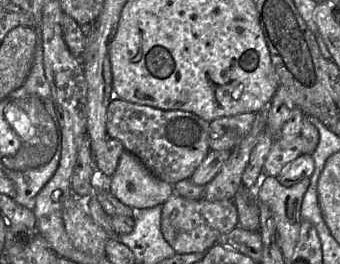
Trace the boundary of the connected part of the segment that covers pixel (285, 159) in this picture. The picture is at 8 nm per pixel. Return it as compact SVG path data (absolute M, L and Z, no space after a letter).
M301 135L278 136L265 158L263 176L279 177L281 172L297 157L304 155L305 141Z

